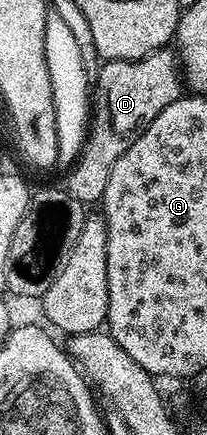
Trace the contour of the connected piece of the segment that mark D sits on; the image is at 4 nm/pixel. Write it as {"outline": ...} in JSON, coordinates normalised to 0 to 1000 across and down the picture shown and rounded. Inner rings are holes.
{"outline":[[[783,110],[729,120],[686,133],[633,138],[507,138],[483,145],[483,161],[459,177],[459,205],[440,216],[440,287],[425,292],[420,315],[391,352],[367,372],[324,391],[324,407],[309,411],[309,434],[333,448],[396,469],[483,467],[498,441],[517,432],[517,414],[536,405],[536,386],[556,386],[556,368],[652,331],[652,322],[826,239],[850,225],[879,223],[884,182],[865,159],[865,136],[831,113]]]}

